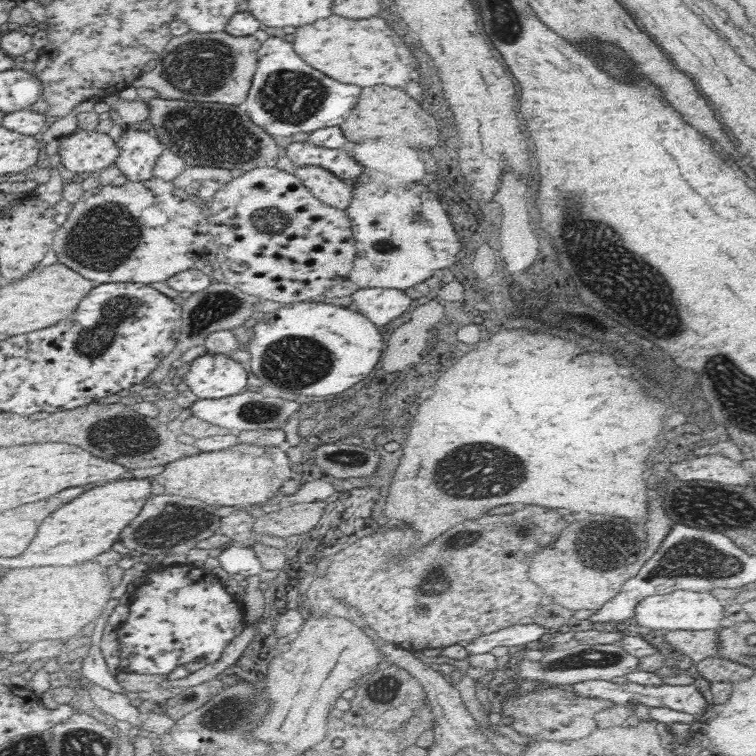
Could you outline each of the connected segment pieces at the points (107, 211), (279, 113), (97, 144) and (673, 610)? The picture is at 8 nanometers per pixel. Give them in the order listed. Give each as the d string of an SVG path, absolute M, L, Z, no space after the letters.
M160 177L142 182L128 182L123 185L98 185L91 191L85 191L73 208L67 219L57 228L51 249L57 256L57 262L72 268L74 271L92 272L79 274L91 280L95 286L106 283L140 283L164 282L170 276L192 268L198 256L206 254L208 242L208 222L200 210L192 202L192 196L178 190L171 181Z
M268 38L257 50L257 66L252 86L243 103L243 109L249 118L265 133L271 137L292 136L298 132L307 132L310 135L320 128L340 126L352 112L354 104L360 98L360 88L350 84L340 84L322 72L316 72L314 68L306 66L298 54L292 50L293 46L284 38Z
M79 130L58 140L61 164L77 174L104 170L115 162L119 153L117 141L98 131Z
M675 591L644 598L636 606L636 620L646 628L666 630L718 630L724 619L723 603L708 592Z

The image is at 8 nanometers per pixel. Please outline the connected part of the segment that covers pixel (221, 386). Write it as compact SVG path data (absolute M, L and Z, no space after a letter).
M207 354L190 365L184 383L199 399L221 399L244 390L247 367L226 357L226 354Z

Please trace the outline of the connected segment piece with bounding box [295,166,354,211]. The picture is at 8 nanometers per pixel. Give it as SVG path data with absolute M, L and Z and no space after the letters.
M298 166L295 175L302 184L326 206L346 211L354 198L353 185L318 166Z

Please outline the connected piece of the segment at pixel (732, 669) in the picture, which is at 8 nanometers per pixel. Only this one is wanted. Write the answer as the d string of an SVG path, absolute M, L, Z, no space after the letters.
M708 656L696 666L698 674L709 683L738 680L739 678L744 678L744 676L754 674L754 668L742 666L718 656Z

